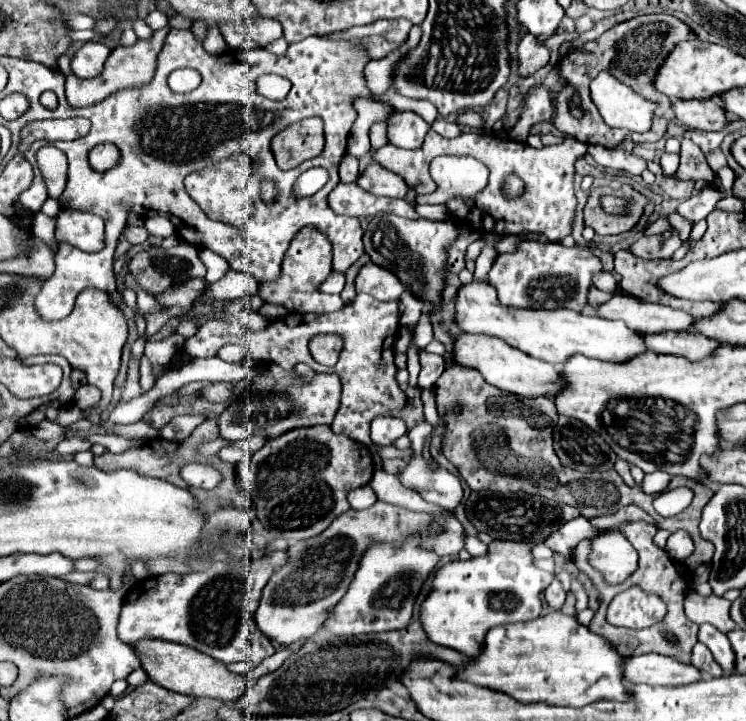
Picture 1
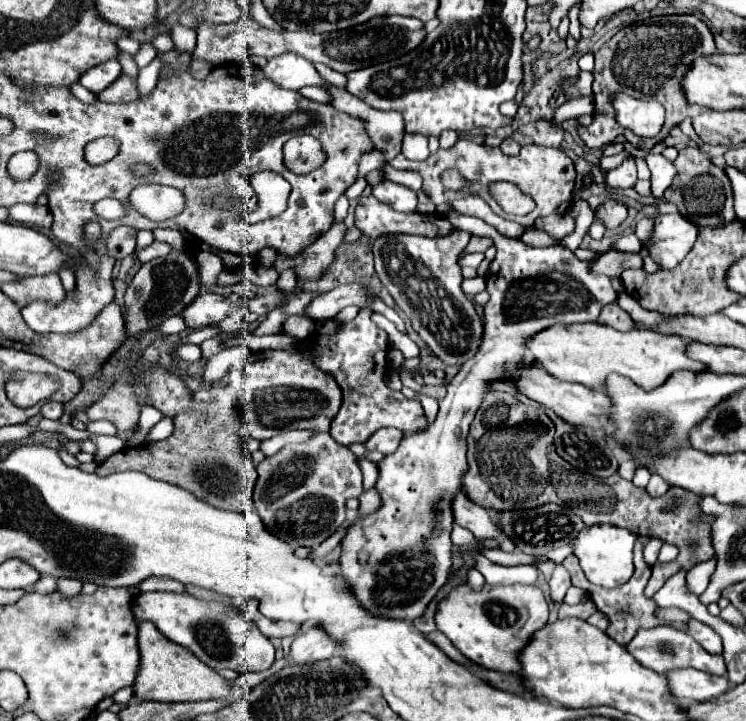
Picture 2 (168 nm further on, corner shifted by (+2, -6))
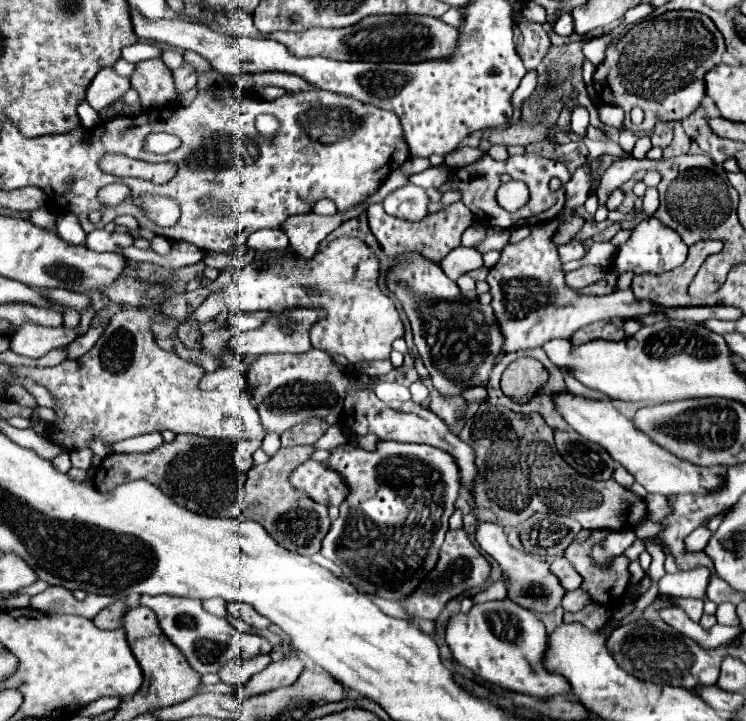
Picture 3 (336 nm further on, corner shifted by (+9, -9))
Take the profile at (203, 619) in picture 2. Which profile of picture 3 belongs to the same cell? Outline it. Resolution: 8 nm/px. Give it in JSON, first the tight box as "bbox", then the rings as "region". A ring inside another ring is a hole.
{"bbox":[141,596,273,674],"region":[[[141,596],[141,606],[147,606],[157,614],[159,626],[165,632],[165,636],[185,654],[191,668],[199,674],[219,672],[225,664],[239,656],[263,656],[273,650],[267,638],[249,632],[239,632],[225,618],[217,618],[205,612],[199,600],[177,596]]]}

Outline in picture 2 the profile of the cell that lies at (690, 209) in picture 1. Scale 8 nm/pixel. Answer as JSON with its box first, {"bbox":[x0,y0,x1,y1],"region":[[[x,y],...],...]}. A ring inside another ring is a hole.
{"bbox":[642,211,698,269],"region":[[[678,211],[666,215],[658,213],[654,217],[652,235],[648,241],[642,241],[642,245],[660,269],[674,269],[692,249],[696,235],[698,227],[684,219]]]}

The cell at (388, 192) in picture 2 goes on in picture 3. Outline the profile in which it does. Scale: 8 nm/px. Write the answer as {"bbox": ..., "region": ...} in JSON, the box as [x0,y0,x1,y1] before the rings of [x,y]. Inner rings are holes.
{"bbox":[383,184,429,220],"region":[[[407,184],[403,188],[393,190],[383,202],[383,208],[387,214],[403,220],[421,220],[427,216],[427,204],[429,198],[423,188]]]}

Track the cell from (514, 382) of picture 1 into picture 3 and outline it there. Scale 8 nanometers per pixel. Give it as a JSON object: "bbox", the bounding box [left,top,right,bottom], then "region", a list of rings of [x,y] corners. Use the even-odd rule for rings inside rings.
{"bbox":[553,390,727,496],"region":[[[569,390],[565,392],[555,392],[553,394],[553,404],[555,410],[561,414],[561,418],[581,436],[587,440],[603,446],[613,460],[617,460],[635,480],[651,494],[667,494],[667,496],[677,496],[677,494],[707,494],[715,492],[725,484],[727,476],[727,466],[697,466],[687,460],[679,460],[675,454],[669,450],[661,448],[657,442],[653,442],[649,436],[639,432],[629,418],[625,418],[611,400],[591,400],[579,394],[573,394]]]}

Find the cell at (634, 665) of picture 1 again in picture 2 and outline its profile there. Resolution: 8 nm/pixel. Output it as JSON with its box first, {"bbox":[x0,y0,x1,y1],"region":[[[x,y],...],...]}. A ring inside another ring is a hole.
{"bbox":[668,669,728,703],"region":[[[678,669],[668,675],[670,691],[680,699],[680,703],[686,703],[686,699],[696,699],[698,703],[710,701],[720,697],[728,691],[726,677],[716,677],[704,671],[696,669]]]}

